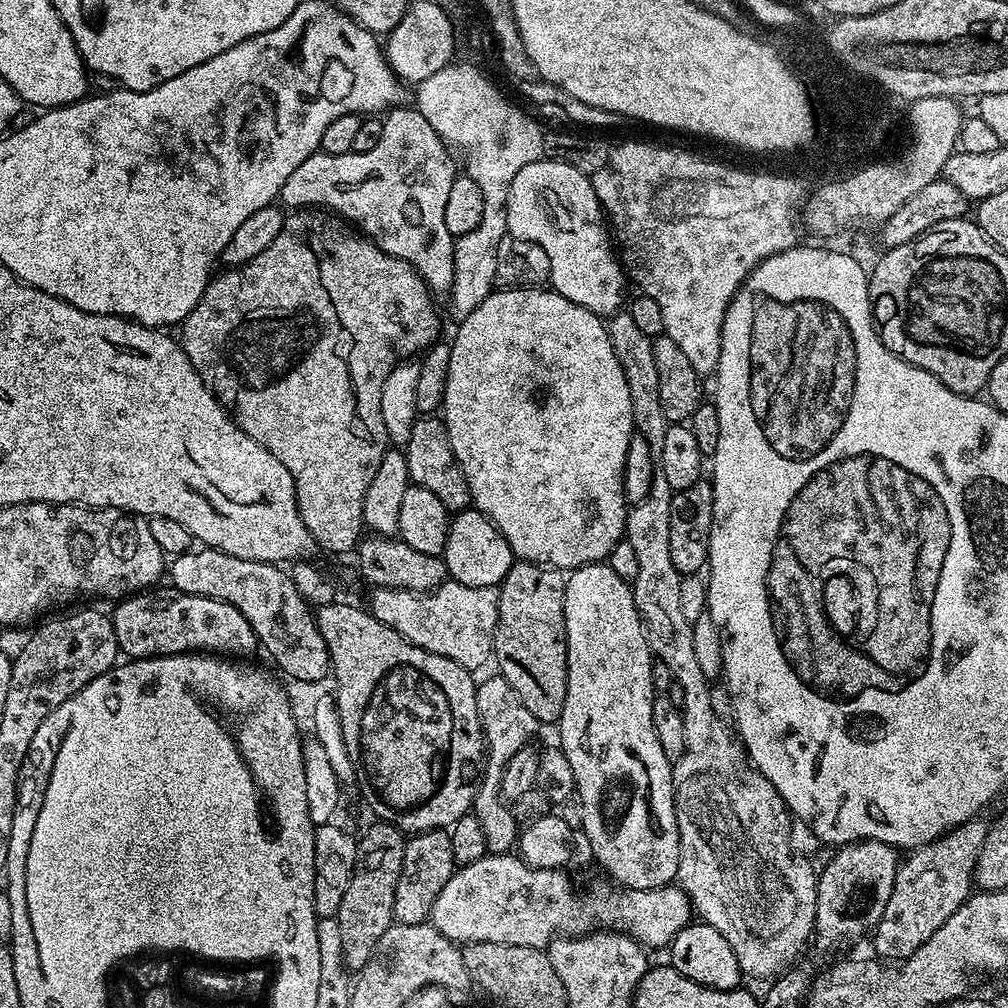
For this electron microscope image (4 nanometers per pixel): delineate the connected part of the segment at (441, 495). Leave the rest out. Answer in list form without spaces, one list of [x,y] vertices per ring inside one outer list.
[[[432,414],[421,415],[414,430],[410,430],[410,442],[403,445],[402,451],[406,458],[409,481],[422,486],[422,490],[430,490],[430,494],[438,497],[438,502],[442,502],[442,506],[446,506],[449,513],[463,512],[472,504],[470,486],[464,477],[463,468],[456,461],[456,455],[450,446],[448,427],[443,419]]]

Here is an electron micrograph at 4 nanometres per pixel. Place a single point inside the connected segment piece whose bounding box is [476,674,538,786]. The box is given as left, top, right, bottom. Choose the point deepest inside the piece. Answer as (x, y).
(508, 727)

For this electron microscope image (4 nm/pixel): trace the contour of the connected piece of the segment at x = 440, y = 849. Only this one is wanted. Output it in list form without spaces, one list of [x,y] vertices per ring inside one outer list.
[[[433,830],[409,835],[404,841],[402,870],[398,890],[394,890],[393,921],[397,924],[422,924],[432,915],[432,907],[442,894],[442,886],[450,882],[458,865],[452,853],[452,838],[447,831]]]

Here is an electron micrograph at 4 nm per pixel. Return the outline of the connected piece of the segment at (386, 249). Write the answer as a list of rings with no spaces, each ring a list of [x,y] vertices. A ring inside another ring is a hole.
[[[397,106],[383,117],[383,121],[382,138],[378,138],[374,150],[346,154],[315,152],[302,162],[302,166],[298,166],[298,170],[294,170],[294,174],[290,174],[290,178],[286,178],[286,186],[280,191],[279,199],[292,210],[321,208],[336,213],[360,229],[384,253],[410,262],[433,295],[447,295],[452,289],[454,272],[455,237],[446,228],[445,216],[450,186],[454,186],[458,175],[452,161],[453,153],[434,126],[430,126],[415,107]]]

